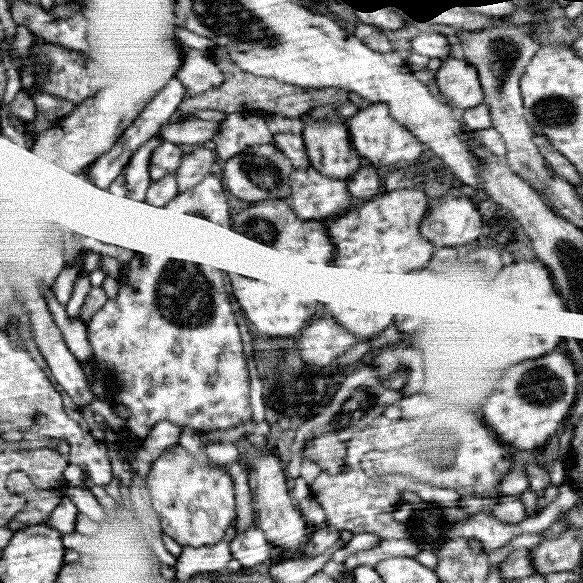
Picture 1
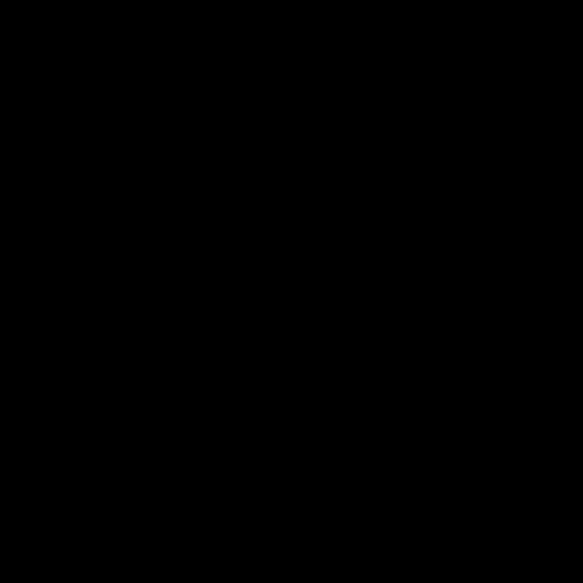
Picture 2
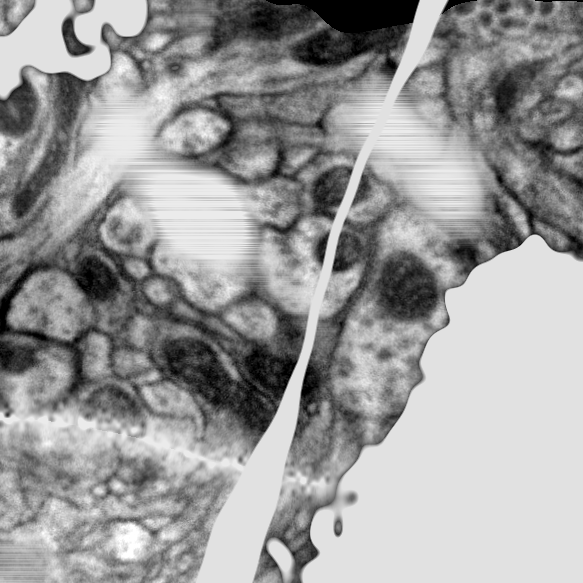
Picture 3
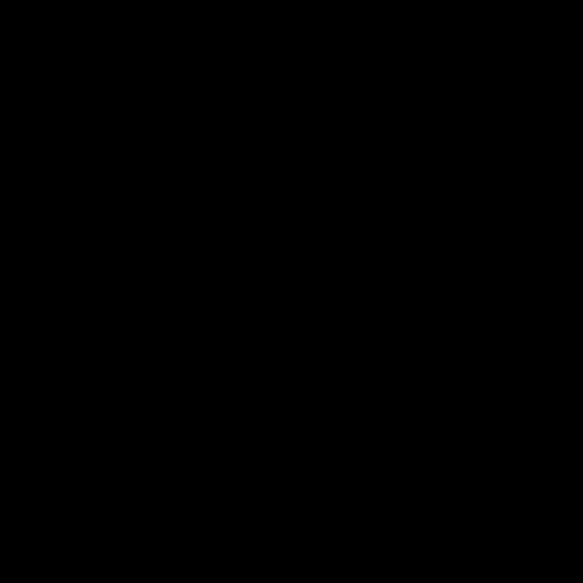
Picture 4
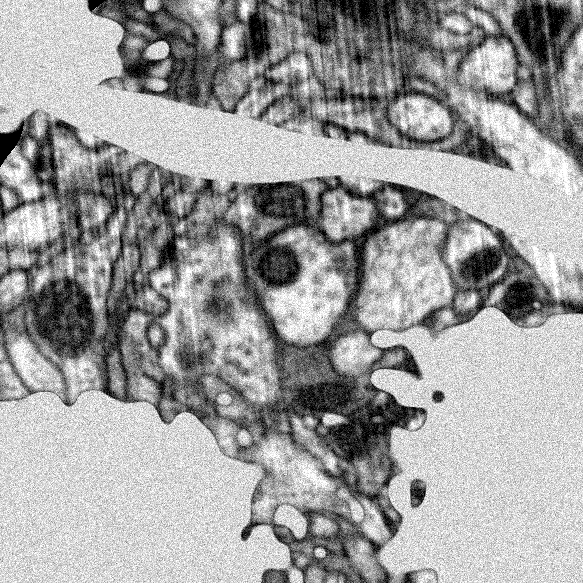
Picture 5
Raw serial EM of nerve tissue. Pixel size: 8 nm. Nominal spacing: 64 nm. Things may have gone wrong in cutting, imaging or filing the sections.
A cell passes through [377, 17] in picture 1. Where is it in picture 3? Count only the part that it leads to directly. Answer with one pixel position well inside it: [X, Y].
[177, 22]

